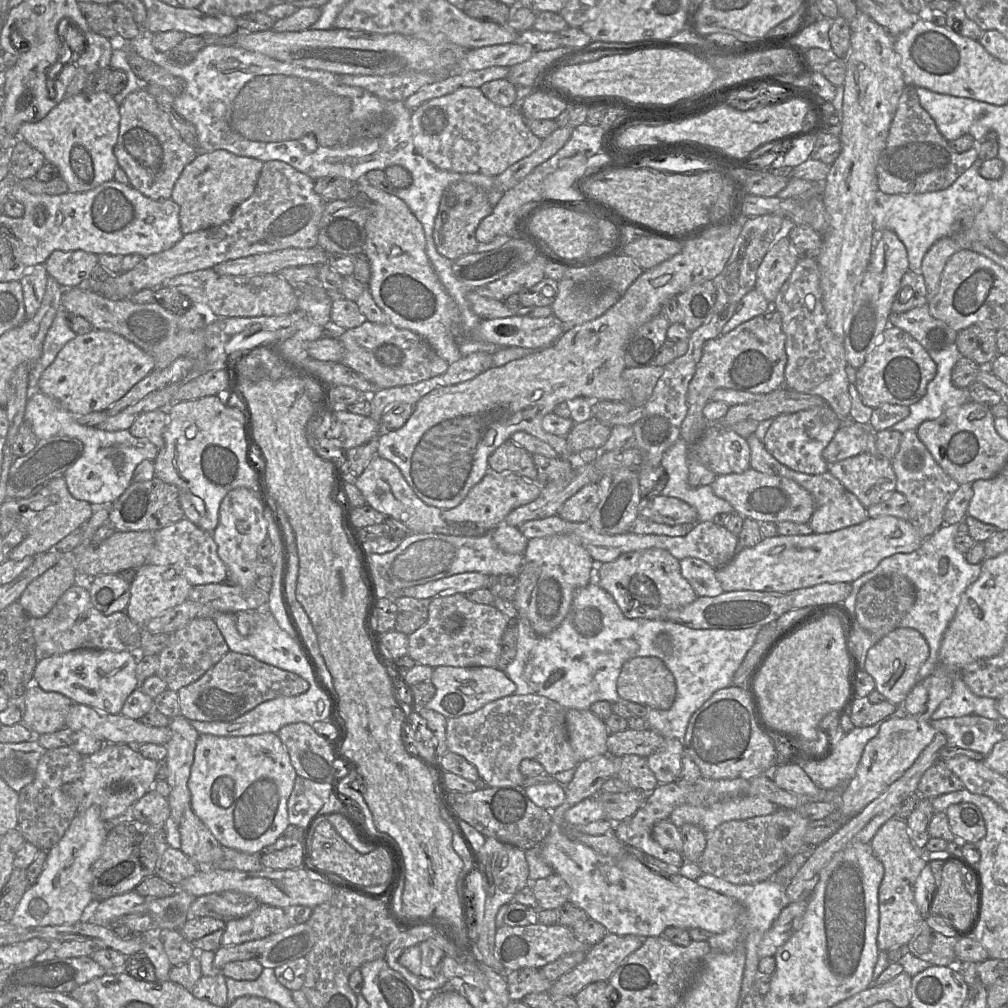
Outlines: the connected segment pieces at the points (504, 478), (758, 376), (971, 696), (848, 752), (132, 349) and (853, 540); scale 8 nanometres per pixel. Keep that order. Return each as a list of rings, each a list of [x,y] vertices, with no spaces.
[[[489,471],[480,482],[474,485],[463,501],[452,509],[442,510],[441,516],[447,522],[473,522],[492,532],[504,523],[514,509],[529,504],[539,497],[541,486],[515,473],[497,474]]]
[[[772,306],[766,313],[738,325],[729,333],[707,340],[688,386],[687,414],[681,424],[680,437],[691,445],[702,436],[709,425],[703,416],[703,408],[711,401],[711,395],[716,389],[768,394],[782,387],[787,363],[785,340],[781,315]]]
[[[953,674],[953,691],[932,713],[931,720],[965,715],[979,715],[995,721],[1003,720],[996,708],[996,699],[975,695],[960,674]]]
[[[897,705],[894,713],[884,717],[874,725],[854,727],[837,741],[832,755],[822,762],[802,761],[797,764],[806,772],[820,789],[826,791],[842,790],[854,776],[864,747],[876,736],[881,724],[893,719],[905,717],[902,705]]]
[[[93,328],[86,334],[77,336],[65,344],[54,362],[46,368],[38,381],[38,388],[44,394],[57,400],[74,415],[86,415],[106,411],[126,395],[139,381],[155,369],[155,359],[133,342],[108,330]]]
[[[894,516],[868,517],[864,522],[829,533],[809,535],[778,535],[763,540],[752,548],[742,548],[726,565],[716,568],[715,575],[724,592],[759,591],[790,592],[821,583],[852,583],[863,574],[874,570],[880,561],[896,553],[911,553],[924,540],[909,520]]]

